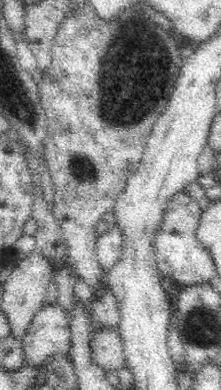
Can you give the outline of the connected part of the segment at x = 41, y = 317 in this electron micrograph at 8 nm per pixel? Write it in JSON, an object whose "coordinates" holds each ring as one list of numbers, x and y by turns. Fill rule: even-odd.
{"coordinates":[[50,300,34,315,21,338,26,367,44,367,53,356,68,356,71,324,57,301],[52,301,52,303,51,303]]}

